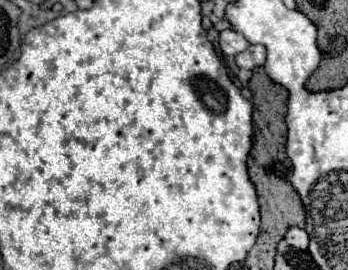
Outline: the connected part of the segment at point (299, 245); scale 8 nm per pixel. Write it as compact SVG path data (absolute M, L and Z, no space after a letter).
M289 227L287 235L279 242L277 251L280 254L285 254L289 247L293 249L299 249L299 251L305 251L309 245L309 237L305 233L305 229L299 229L299 227Z

